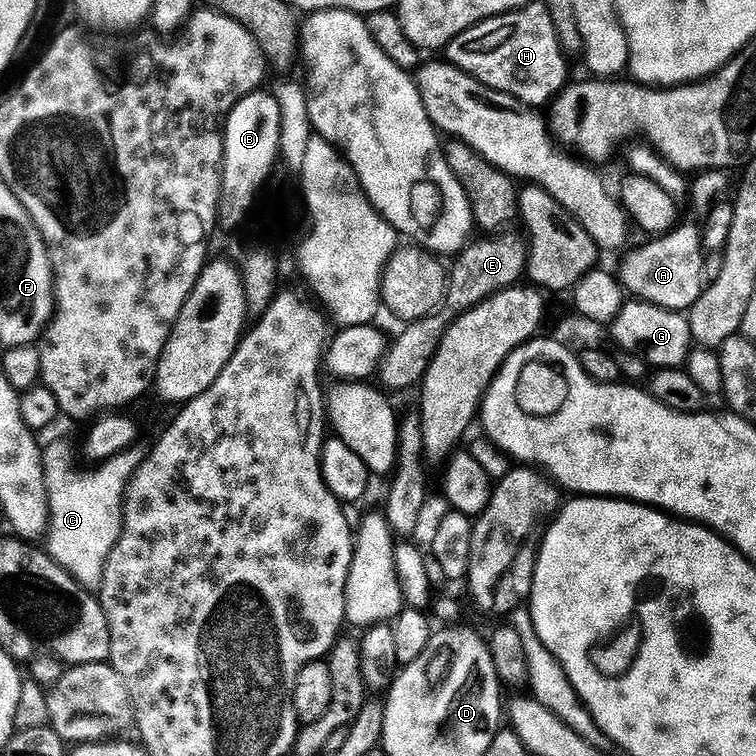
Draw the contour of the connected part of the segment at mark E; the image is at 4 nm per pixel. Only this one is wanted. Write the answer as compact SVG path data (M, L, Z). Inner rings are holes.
M506 230L482 239L471 241L463 252L457 255L454 268L449 271L447 294L442 303L432 314L424 319L411 321L404 326L398 338L391 341L378 369L379 383L385 389L402 390L413 385L419 385L429 363L436 353L445 330L464 312L480 304L486 297L492 296L502 289L517 285L527 271L528 247L521 233Z

